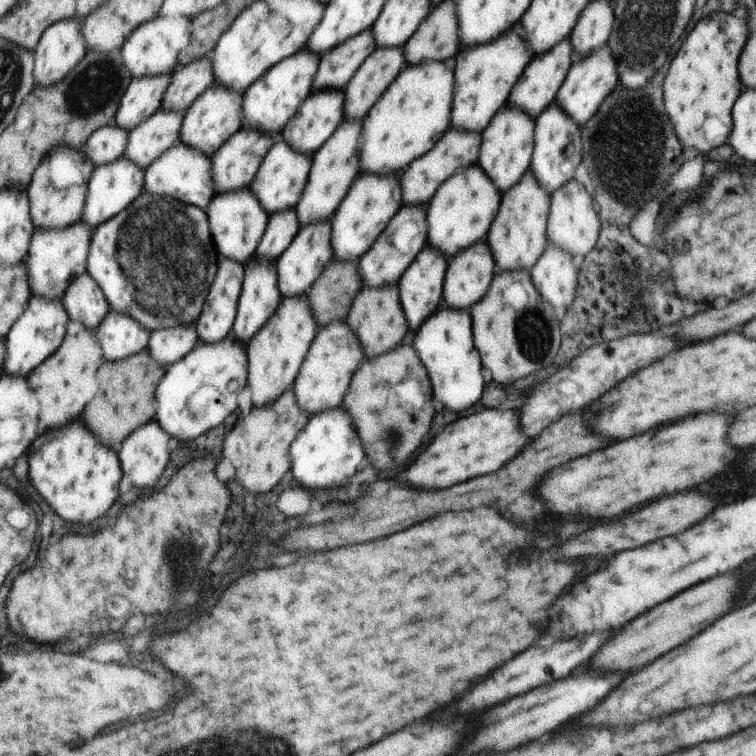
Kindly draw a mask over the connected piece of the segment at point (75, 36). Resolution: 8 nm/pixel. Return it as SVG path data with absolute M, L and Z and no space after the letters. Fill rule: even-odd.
M71 18L61 20L49 27L35 50L35 82L38 86L55 86L67 78L89 51L86 37L83 36L84 20Z

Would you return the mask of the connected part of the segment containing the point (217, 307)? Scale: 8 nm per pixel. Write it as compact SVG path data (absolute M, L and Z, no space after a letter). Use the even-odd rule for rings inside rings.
M222 258L218 272L195 326L199 328L199 338L207 344L217 344L232 335L243 294L243 264Z

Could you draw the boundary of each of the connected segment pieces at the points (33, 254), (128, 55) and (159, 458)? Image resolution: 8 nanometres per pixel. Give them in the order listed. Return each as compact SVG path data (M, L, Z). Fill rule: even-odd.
M79 221L67 228L36 228L26 262L29 284L35 296L63 299L71 283L87 272L87 261L94 230Z
M157 16L142 24L121 48L125 68L131 72L133 79L174 72L179 66L180 55L190 46L194 30L194 20L189 16L177 16L175 19Z
M155 420L143 424L117 448L117 450L121 450L119 458L121 458L123 464L123 474L129 476L132 484L137 488L141 488L141 490L149 490L157 484L157 480L165 472L171 456L171 451L169 451L171 434L165 432L165 428L161 428L161 424L157 424Z

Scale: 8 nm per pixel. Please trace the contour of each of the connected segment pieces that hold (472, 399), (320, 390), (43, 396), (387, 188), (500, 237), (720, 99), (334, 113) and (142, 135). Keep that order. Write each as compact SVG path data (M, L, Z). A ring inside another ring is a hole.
M441 308L422 323L408 342L414 347L422 364L427 364L426 372L431 372L430 383L434 389L435 400L441 402L445 410L459 414L461 410L471 408L481 398L481 362L473 346L471 316L467 309L455 312Z
M335 320L318 328L307 351L305 362L302 363L293 384L292 392L295 392L299 408L303 408L303 412L313 416L340 407L346 391L349 390L350 379L361 366L363 358L365 358L364 349L358 336L344 321Z
M70 321L66 342L54 355L51 355L41 367L37 367L29 376L29 386L37 392L41 404L39 416L39 435L63 428L73 420L81 418L85 406L95 398L99 390L97 370L105 362L103 348L97 336L85 324Z
M359 173L358 176L359 178L356 177L351 183L351 188L348 188L345 198L341 200L337 212L331 218L335 220L331 248L335 248L337 262L357 261L369 250L373 240L383 232L383 228L387 226L391 216L397 214L399 208L399 186L402 184L395 176L387 176L387 174L363 176L363 173Z
M527 170L507 191L501 192L498 214L491 223L485 240L494 258L495 271L529 271L546 250L548 238L546 224L550 214L550 193L547 192L535 174Z
M713 11L707 16L699 17L699 20L691 31L687 31L687 38L683 40L676 48L677 54L675 54L675 60L671 60L669 64L669 70L667 70L667 84L663 84L663 100L667 100L667 116L671 116L671 124L675 124L675 132L679 132L679 140L682 145L687 144L687 148L695 148L703 156L705 152L715 152L715 148L721 148L721 144L725 144L726 140L730 136L730 132L733 130L733 106L737 102L735 98L739 96L739 82L737 82L737 76L735 76L735 62L739 62L738 56L741 54L746 40L749 38L749 23L745 19L745 16L739 13L726 13L723 11Z
M343 88L311 91L309 97L303 99L297 114L279 132L279 137L285 144L289 144L291 148L297 149L298 152L305 152L307 156L312 155L317 151L317 148L321 147L330 138L331 132L341 125L341 120L344 119L346 114L343 100L346 100ZM341 102L343 102L343 106L341 106Z
M159 109L130 132L124 156L135 160L141 168L148 168L178 144L184 118L183 112Z

